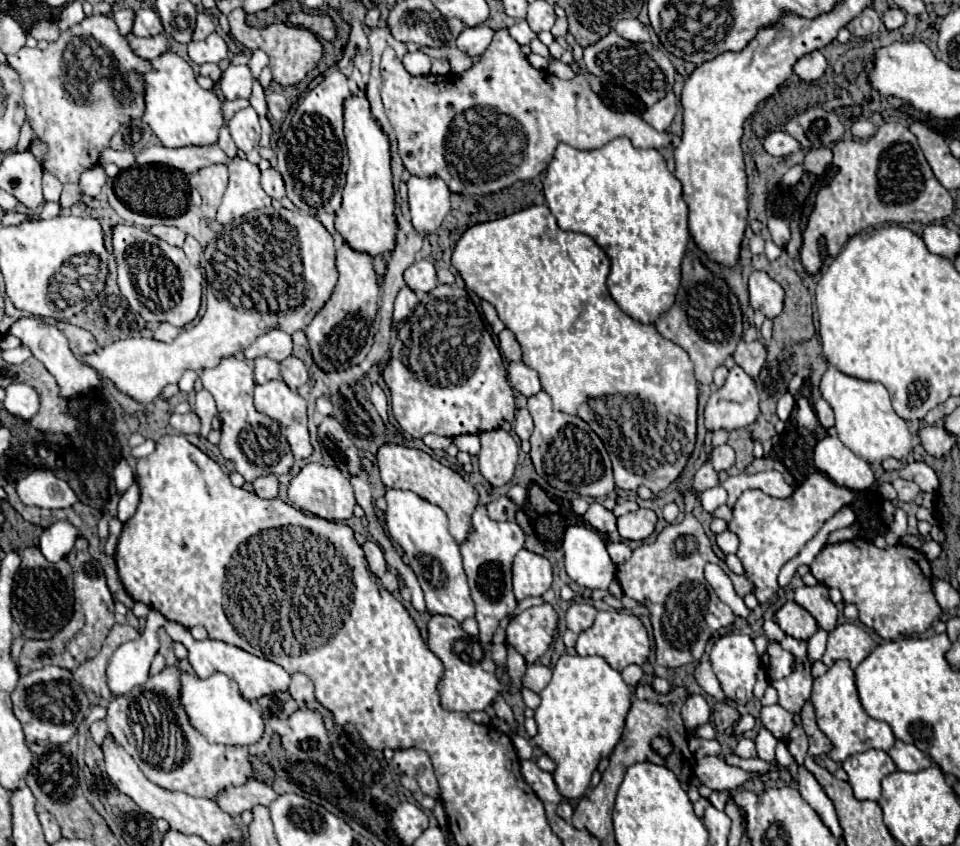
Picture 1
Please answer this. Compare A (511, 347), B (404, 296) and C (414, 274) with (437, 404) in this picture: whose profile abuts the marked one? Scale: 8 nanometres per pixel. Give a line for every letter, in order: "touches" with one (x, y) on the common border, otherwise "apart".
A: touches (498, 347)
B: touches (415, 307)
C: touches (429, 291)

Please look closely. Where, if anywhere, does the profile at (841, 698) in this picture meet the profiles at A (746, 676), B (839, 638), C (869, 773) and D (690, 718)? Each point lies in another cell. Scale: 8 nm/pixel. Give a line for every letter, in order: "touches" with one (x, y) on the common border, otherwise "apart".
A: apart
B: touches (841, 659)
C: touches (863, 752)
D: apart

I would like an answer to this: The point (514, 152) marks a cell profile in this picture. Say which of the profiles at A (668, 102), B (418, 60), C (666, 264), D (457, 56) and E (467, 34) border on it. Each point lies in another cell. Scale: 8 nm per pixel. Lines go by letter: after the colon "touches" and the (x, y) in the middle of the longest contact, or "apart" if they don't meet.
A: touches (651, 125)
B: touches (410, 72)
C: touches (597, 148)
D: touches (465, 70)
E: touches (488, 44)

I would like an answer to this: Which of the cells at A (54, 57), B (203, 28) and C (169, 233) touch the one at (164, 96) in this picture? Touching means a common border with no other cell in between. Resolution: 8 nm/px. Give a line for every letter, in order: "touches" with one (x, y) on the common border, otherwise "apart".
A: touches (144, 88)
B: apart
C: apart

